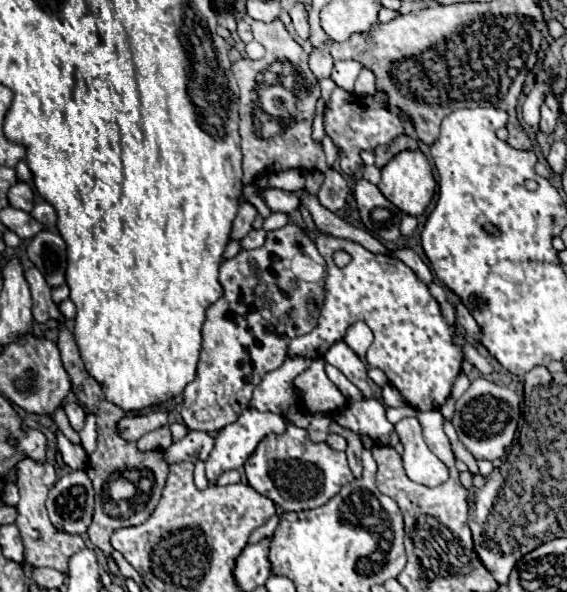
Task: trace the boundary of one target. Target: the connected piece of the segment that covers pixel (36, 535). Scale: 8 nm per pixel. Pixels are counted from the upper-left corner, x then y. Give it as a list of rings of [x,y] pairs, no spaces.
[[[22,460],[18,462],[18,488],[20,488],[20,502],[18,502],[18,518],[16,526],[20,530],[22,542],[24,542],[24,562],[30,568],[55,568],[68,573],[68,562],[72,554],[76,554],[84,540],[80,536],[72,536],[66,532],[60,532],[52,526],[48,512],[46,512],[46,496],[50,488],[56,484],[56,472],[48,462],[34,462],[34,460]]]

